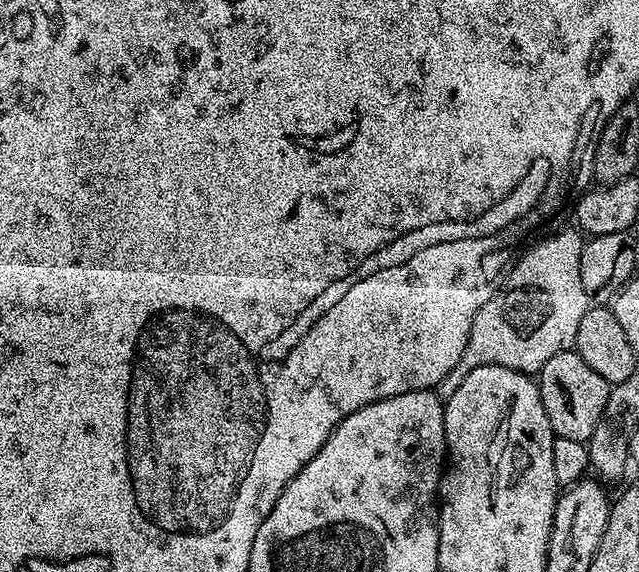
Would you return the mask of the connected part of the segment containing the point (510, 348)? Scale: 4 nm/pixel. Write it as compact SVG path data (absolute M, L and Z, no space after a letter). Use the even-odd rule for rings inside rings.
M557 229L533 241L515 259L496 295L478 308L458 364L434 388L441 400L454 396L474 368L501 366L536 376L546 360L575 347L578 324L590 303L586 292L582 292L582 248L586 238L579 229L571 229Z

